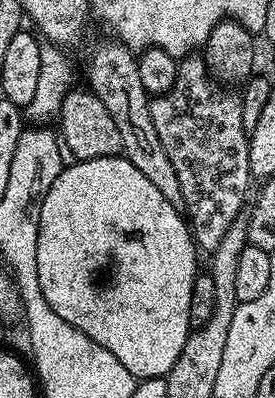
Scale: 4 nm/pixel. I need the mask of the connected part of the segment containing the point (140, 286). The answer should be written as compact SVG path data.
M122 154L110 156L109 158L93 158L92 160L80 160L68 163L64 167L62 174L57 178L57 182L53 182L53 186L49 186L49 194L45 194L45 202L41 202L41 222L39 223L39 233L37 234L37 278L39 279L41 294L45 298L45 302L49 302L53 314L58 314L60 318L65 318L65 322L69 322L69 326L77 326L77 330L81 330L86 336L93 338L93 342L105 346L105 350L109 350L109 354L113 354L113 358L117 358L117 362L121 362L121 366L125 366L125 370L129 370L129 374L133 374L139 380L153 380L166 377L167 372L173 370L173 362L177 362L177 358L181 358L181 350L185 346L188 336L193 331L191 322L193 282L201 272L199 260L195 255L197 255L195 240L191 236L191 229L185 219L184 213L176 205L171 204L169 198L165 198L165 194L161 194L161 190L157 190L157 186L153 186L153 182L149 182L149 178L145 178L145 174L141 174L141 170L137 170L137 166L133 166L133 162L129 162L126 156Z

